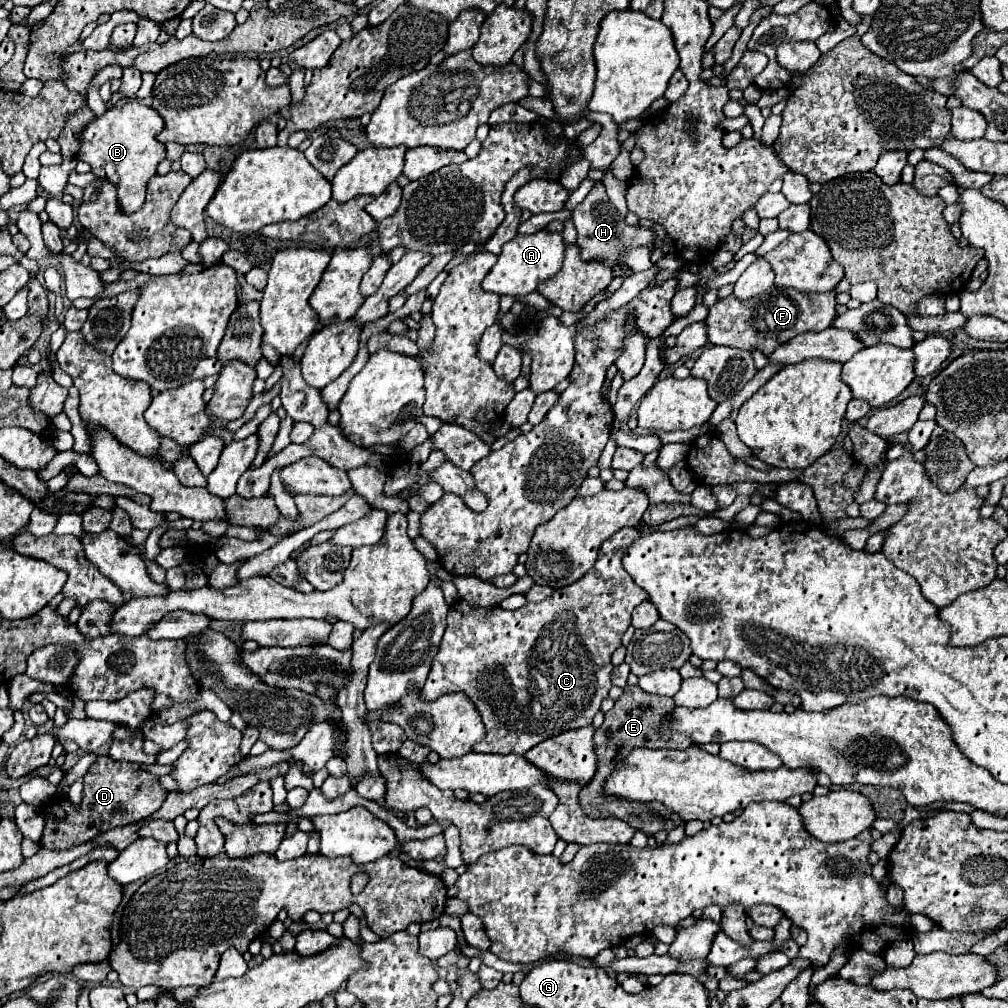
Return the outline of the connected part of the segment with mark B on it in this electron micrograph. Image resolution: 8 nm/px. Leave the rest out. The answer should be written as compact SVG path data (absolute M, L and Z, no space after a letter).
M129 100L121 106L107 108L101 116L95 116L79 134L81 148L77 158L87 162L91 168L105 170L107 180L117 188L121 208L129 214L139 210L139 206L145 202L145 186L155 174L157 164L165 158L165 146L155 138L163 126L161 116L153 108L137 100Z

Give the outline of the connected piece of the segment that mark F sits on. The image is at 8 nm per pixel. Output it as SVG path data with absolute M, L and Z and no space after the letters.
M771 286L755 298L739 300L733 294L717 300L705 318L709 342L715 346L731 346L741 350L759 350L765 356L773 354L771 338L775 344L793 340L799 332L821 332L831 326L835 318L835 292L799 292L795 288Z

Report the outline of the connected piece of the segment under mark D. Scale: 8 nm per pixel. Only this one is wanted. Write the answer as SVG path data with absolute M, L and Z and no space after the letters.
M99 756L89 772L83 776L83 804L81 810L75 810L69 800L61 798L61 806L67 810L67 818L55 822L53 818L45 818L45 832L41 838L41 846L49 850L65 850L83 842L93 840L99 834L105 834L111 828L135 824L139 820L149 818L153 812L161 808L165 802L165 788L159 784L159 778L149 774L143 764L135 762L117 762L109 756Z

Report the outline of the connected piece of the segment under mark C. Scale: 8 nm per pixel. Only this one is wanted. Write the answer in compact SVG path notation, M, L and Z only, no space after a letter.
M625 528L613 534L601 550L599 558L581 580L555 590L549 598L537 604L525 604L519 610L503 610L499 606L477 608L467 602L455 602L447 614L447 630L439 644L439 652L431 664L431 672L423 686L423 698L435 700L445 692L465 692L477 706L485 724L485 740L477 742L473 752L487 754L525 754L539 742L557 736L565 730L589 726L601 710L601 700L611 688L611 654L621 646L621 636L629 628L631 610L647 600L647 594L625 574L621 554L625 546L639 538L635 528Z

